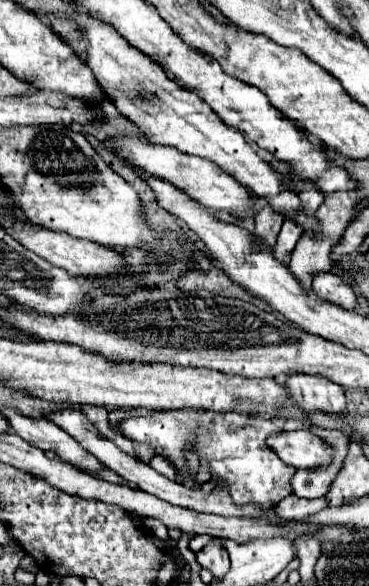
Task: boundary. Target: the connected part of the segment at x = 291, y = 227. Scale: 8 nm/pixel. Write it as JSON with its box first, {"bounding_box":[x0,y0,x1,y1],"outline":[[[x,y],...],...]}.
{"bounding_box":[272,218,304,266],"outline":[[[286,218],[286,220],[284,220],[282,230],[280,230],[280,236],[278,236],[278,242],[276,242],[276,246],[272,248],[274,258],[280,260],[284,266],[288,266],[290,254],[292,254],[296,242],[300,240],[300,236],[304,234],[302,230],[304,230],[304,228],[302,228],[300,224],[296,224],[294,218]]]}

